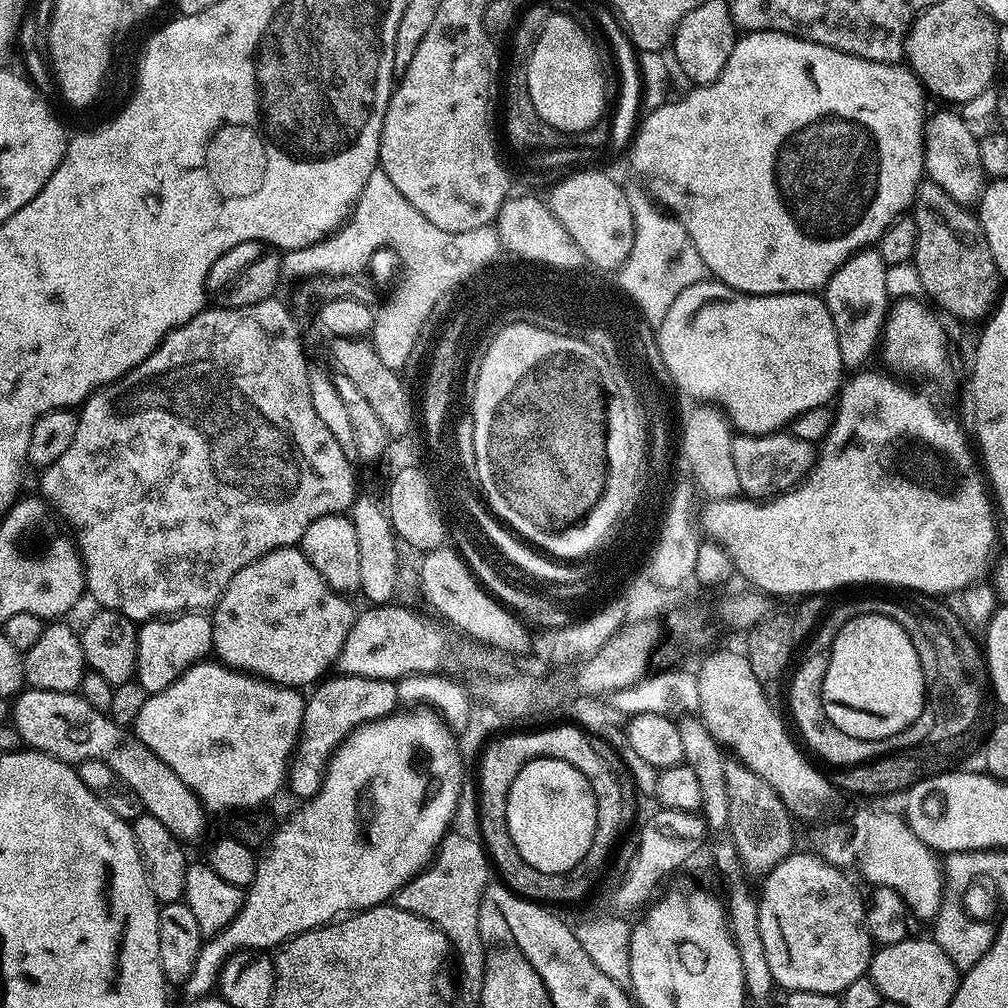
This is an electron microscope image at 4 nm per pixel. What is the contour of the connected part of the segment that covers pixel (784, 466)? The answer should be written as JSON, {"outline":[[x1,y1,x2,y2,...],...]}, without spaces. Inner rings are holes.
{"outline":[[791,434,732,437,734,466,738,470,738,482,745,497,761,502,784,492,791,492,813,470,818,452,813,444]]}

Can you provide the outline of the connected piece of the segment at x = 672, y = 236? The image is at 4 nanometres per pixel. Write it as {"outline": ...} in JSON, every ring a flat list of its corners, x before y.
{"outline":[[641,188,627,189,636,233,630,254,618,269,618,288,639,308,651,325,659,326,670,310,670,302,674,302,690,286,705,279,706,269,690,234,680,225,680,221,661,211,653,197]]}

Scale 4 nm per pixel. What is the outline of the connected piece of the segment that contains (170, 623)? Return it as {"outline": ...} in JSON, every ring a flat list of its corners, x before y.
{"outline":[[203,611,182,612,171,618,157,618,155,620,143,621,142,630,136,633,136,645,138,654,136,655,136,675,134,679,143,686,148,693,161,692,166,690,177,680,187,668,209,659,213,651,212,646,212,621]]}

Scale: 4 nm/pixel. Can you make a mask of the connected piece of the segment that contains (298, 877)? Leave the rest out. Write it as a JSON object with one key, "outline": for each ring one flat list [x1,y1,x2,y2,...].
{"outline":[[416,706,411,710,404,711,408,712,397,710,390,716,382,717,381,720,371,720,368,724,360,725,336,747,335,752,328,759,328,766,324,770,324,781,321,782,315,796,311,800,303,801,299,805,301,808,285,824,281,823,277,827,263,853,265,856,259,857,256,865,256,877,246,889,244,904,240,908,240,913,234,918,234,922,230,922,230,926,226,926,218,935,207,937,204,945,200,947,198,962,194,962,194,974,190,974,188,981,182,985,185,997,207,997,211,993,208,991,211,988,213,991,217,987,220,970,224,967,224,963,237,950,272,950,300,932,318,928,322,924,331,924,345,914,355,914,366,908,374,908,377,904,391,901,406,881,418,875,419,872,423,872,432,863,432,858,436,855,436,849,440,847,441,840,453,827,452,819,456,816,456,807,460,804,460,791,464,788,464,760,460,757,459,746,456,745,457,737,452,729,444,723,439,712,428,706]]}

